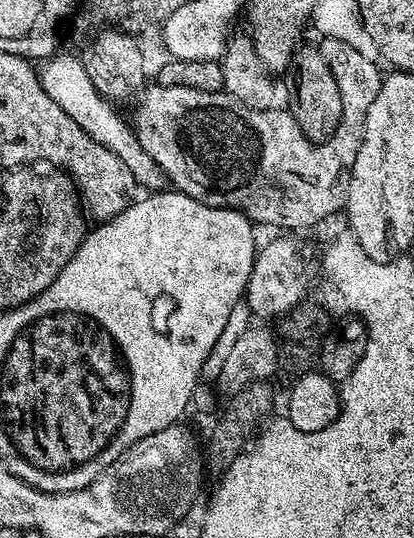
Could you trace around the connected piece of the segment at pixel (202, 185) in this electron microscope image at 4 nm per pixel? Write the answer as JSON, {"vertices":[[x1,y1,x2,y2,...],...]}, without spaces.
{"vertices":[[322,38,320,49,335,76,343,105,339,126,326,142,310,142,287,109,251,108,225,93,209,94,196,92,196,88,164,88,157,84,147,85,133,103,134,134,144,152,159,165,165,181,178,193,187,194,205,206,239,210,259,227,279,226,282,232,302,232,298,230,306,230,345,207,346,186,350,182,352,164,356,164,356,152,360,152,368,108,372,108,372,100,376,100,384,77,371,55,356,52,356,48,344,44,344,40]]}

